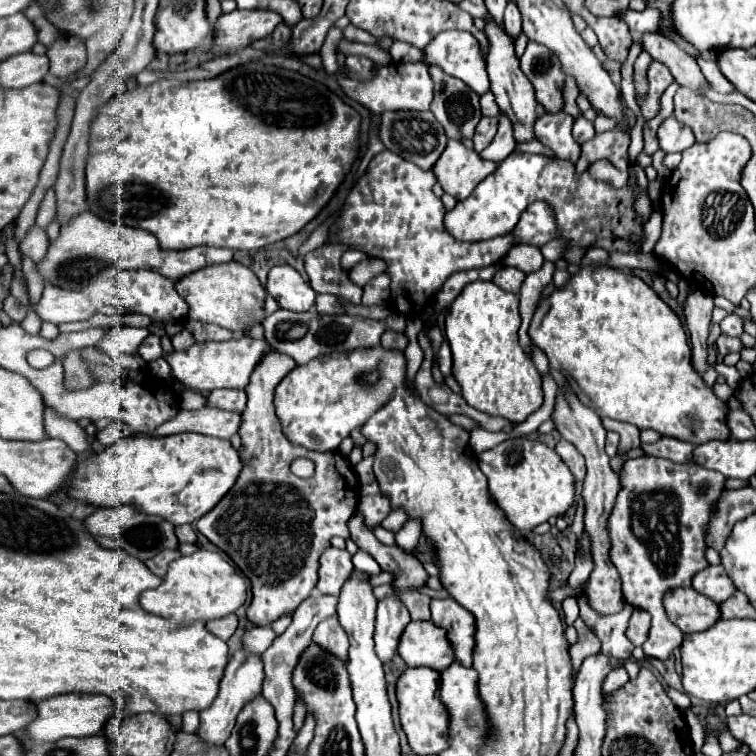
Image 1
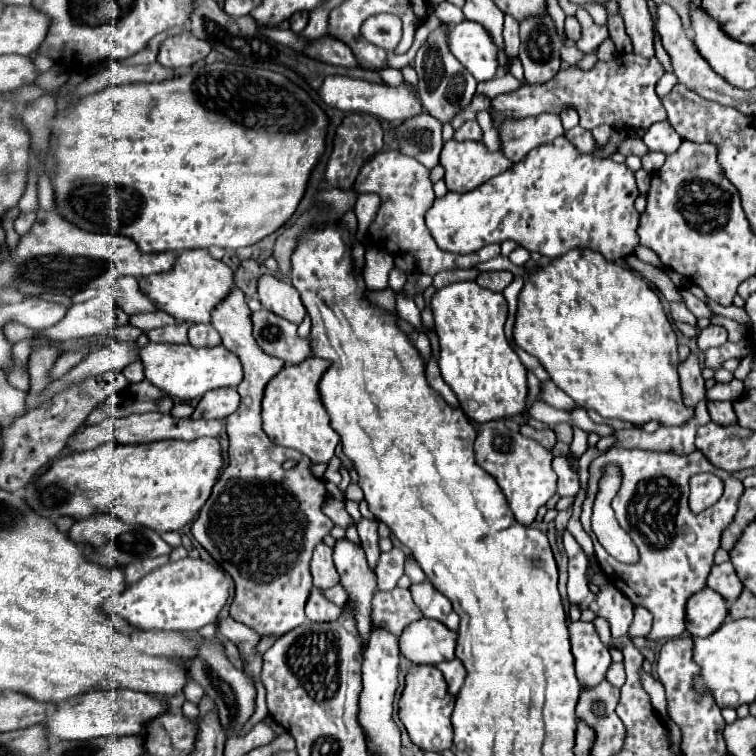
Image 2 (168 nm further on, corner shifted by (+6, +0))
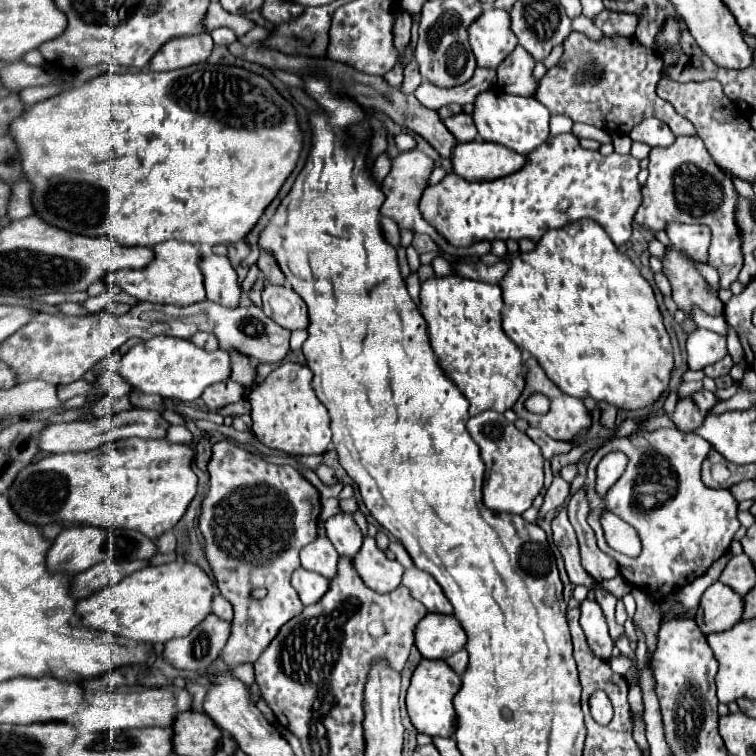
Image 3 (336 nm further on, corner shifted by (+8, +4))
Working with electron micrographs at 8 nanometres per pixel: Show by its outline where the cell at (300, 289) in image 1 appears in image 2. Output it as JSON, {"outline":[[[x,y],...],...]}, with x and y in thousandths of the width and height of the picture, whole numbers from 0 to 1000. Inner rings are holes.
{"outline":[[[347,364],[341,369],[341,390],[347,406],[368,414],[386,427],[399,427],[405,406],[399,403],[397,388],[389,382],[386,374],[378,374],[376,369],[362,364]]]}

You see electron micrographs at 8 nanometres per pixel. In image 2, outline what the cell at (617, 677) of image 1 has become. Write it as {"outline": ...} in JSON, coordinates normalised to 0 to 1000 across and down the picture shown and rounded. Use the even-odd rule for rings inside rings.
{"outline":[[[810,877],[804,890],[802,890],[802,898],[807,901],[807,906],[812,909],[823,909],[825,901],[828,901],[828,890],[825,890],[825,877]]]}

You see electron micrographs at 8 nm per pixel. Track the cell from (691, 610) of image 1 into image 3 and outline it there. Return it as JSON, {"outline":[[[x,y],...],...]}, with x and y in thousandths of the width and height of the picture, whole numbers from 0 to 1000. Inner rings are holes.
{"outline":[[[947,769],[939,774],[923,800],[921,824],[931,840],[968,832],[984,811],[984,790],[976,787],[968,776]]]}

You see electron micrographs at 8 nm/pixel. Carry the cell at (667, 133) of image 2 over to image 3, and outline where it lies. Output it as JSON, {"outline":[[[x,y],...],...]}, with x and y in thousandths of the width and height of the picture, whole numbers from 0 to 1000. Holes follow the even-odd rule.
{"outline":[[[852,157],[833,173],[833,184],[854,189],[860,194],[884,194],[884,192],[892,189],[894,181],[892,181],[892,176],[884,171],[884,165],[878,160]]]}

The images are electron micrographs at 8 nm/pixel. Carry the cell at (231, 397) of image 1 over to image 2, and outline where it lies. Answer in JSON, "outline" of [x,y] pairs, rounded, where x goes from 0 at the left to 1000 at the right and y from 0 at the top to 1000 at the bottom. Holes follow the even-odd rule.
{"outline":[[[294,512],[275,517],[254,546],[257,554],[299,554],[315,541],[317,522],[310,512]]]}

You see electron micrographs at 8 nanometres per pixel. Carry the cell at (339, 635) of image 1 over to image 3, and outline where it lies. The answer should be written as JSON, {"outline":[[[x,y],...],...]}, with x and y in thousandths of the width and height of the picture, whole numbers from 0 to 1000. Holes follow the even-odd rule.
{"outline":[[[402,750],[392,753],[392,758],[386,758],[386,776],[394,782],[397,795],[402,800],[418,798],[434,782],[434,774],[437,771],[431,763],[423,763],[421,758],[413,758],[413,755],[405,755]]]}

